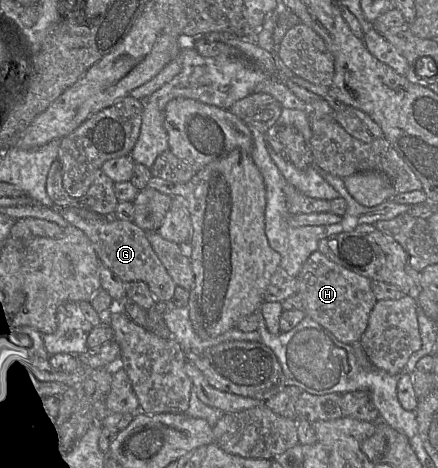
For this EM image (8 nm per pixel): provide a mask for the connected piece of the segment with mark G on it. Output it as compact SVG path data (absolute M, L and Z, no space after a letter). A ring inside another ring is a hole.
M78 208L58 210L69 225L80 229L88 237L100 262L123 282L144 281L156 301L169 302L172 300L176 283L152 248L145 230L138 227L133 221L120 220L114 217L85 219L78 214Z

